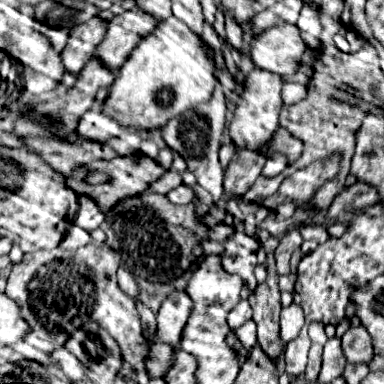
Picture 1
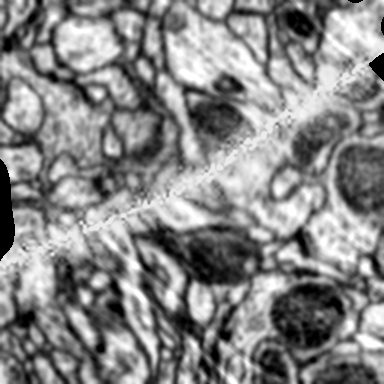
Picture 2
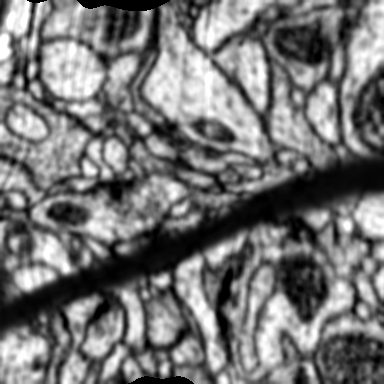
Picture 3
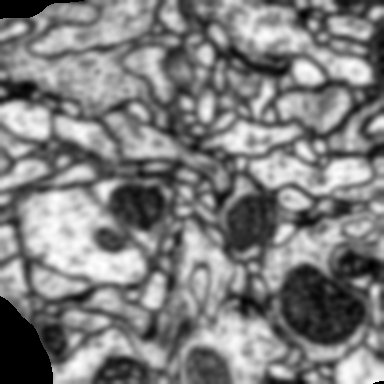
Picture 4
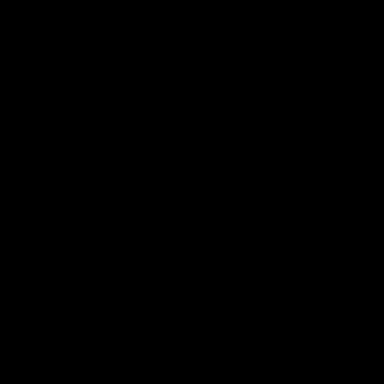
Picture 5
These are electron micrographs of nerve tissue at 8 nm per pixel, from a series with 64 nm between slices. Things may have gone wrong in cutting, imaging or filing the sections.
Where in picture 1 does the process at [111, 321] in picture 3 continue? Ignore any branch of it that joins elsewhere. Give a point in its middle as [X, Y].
[267, 303]

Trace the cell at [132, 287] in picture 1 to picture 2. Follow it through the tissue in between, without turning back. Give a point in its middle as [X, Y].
[239, 289]

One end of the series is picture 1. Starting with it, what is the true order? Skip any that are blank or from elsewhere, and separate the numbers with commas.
1, 4, 2, 3

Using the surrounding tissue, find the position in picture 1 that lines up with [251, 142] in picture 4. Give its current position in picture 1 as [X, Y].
[241, 257]

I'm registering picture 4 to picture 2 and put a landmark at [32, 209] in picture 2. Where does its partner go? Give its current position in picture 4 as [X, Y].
[191, 16]

